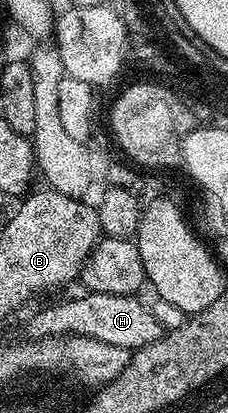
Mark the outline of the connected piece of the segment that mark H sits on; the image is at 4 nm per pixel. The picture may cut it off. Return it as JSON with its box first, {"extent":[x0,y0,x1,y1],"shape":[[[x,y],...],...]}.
{"extent":[27,292,165,350],"shape":[[[87,292],[76,300],[67,300],[64,304],[55,304],[44,312],[39,312],[27,324],[30,337],[57,335],[62,332],[88,336],[110,345],[138,350],[157,342],[164,336],[165,329],[154,317],[150,307],[139,301],[138,295],[101,294]]]}

